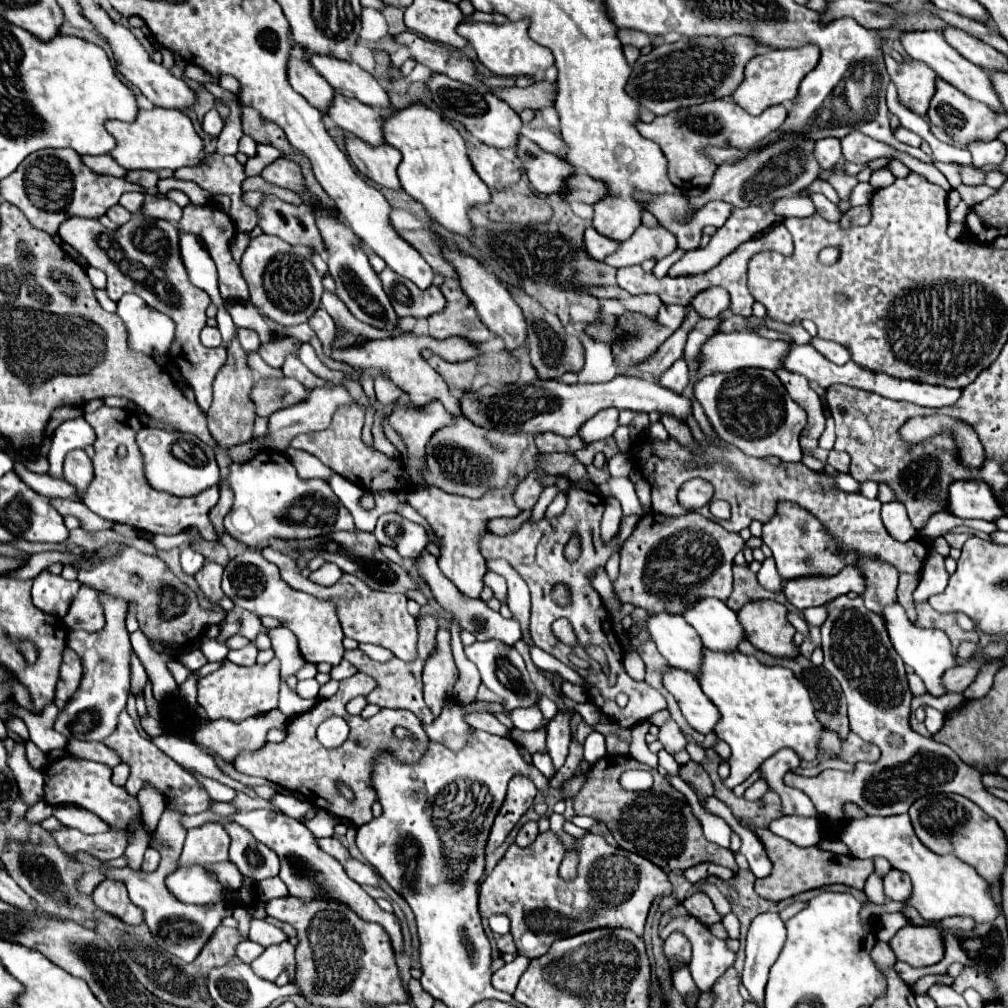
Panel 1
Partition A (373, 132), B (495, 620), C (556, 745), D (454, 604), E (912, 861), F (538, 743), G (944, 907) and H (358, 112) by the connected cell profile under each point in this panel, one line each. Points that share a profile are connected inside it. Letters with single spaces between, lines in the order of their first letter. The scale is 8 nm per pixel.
A H
B D
C
E G
F

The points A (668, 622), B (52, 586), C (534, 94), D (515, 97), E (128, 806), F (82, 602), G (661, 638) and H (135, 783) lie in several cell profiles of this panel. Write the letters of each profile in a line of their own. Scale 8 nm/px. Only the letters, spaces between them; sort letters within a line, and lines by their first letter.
A G
B
C D
E
F
H

